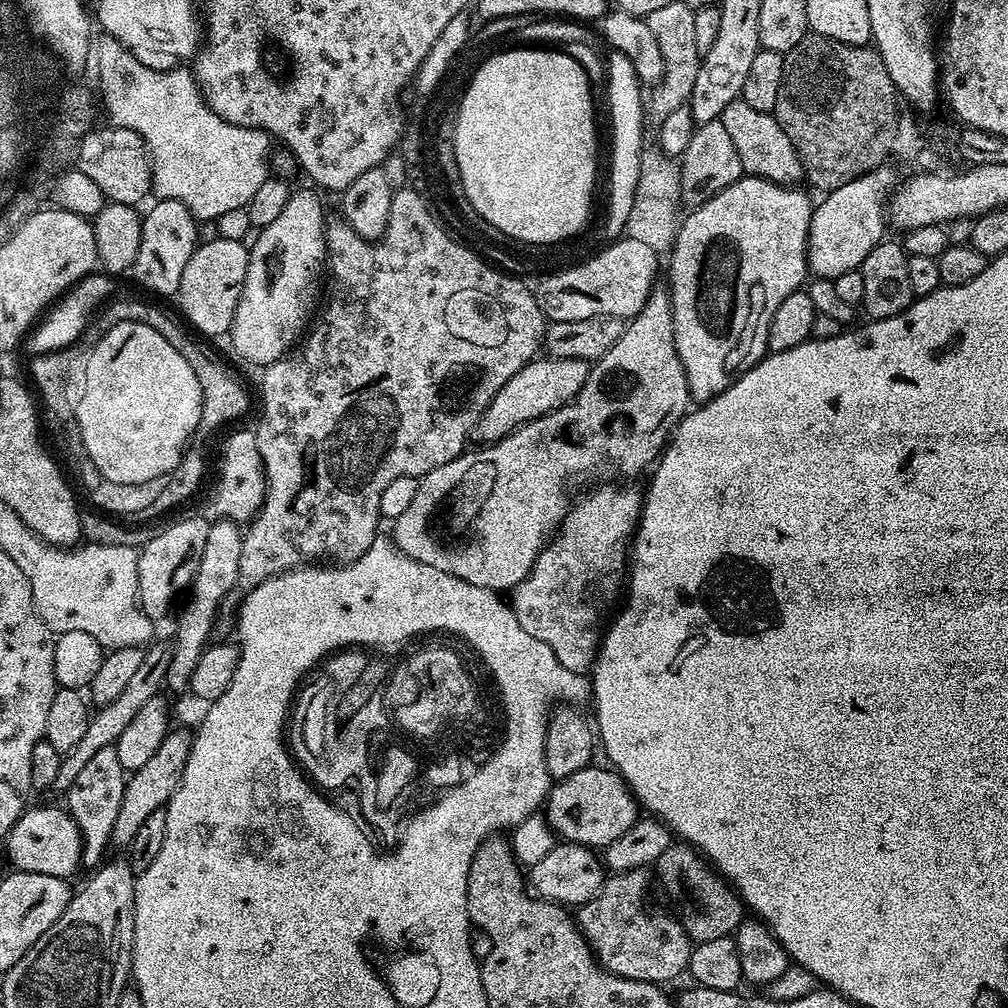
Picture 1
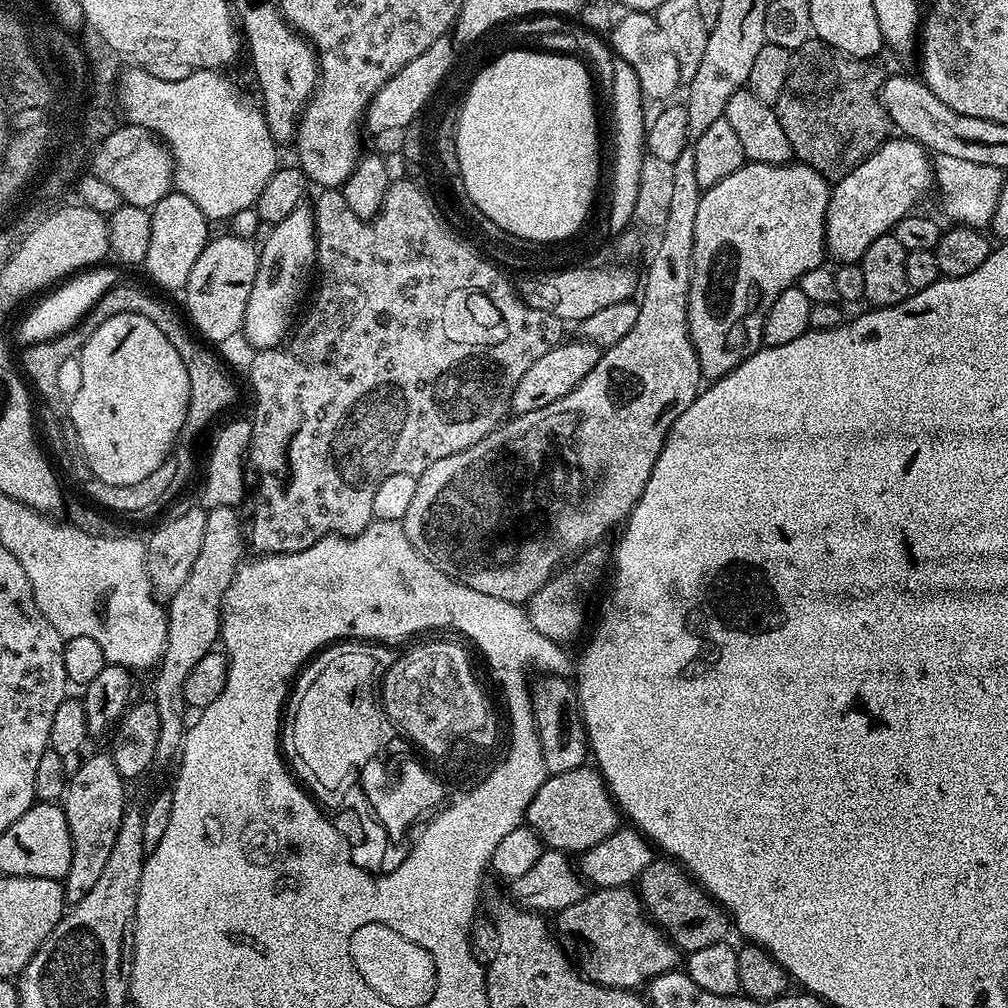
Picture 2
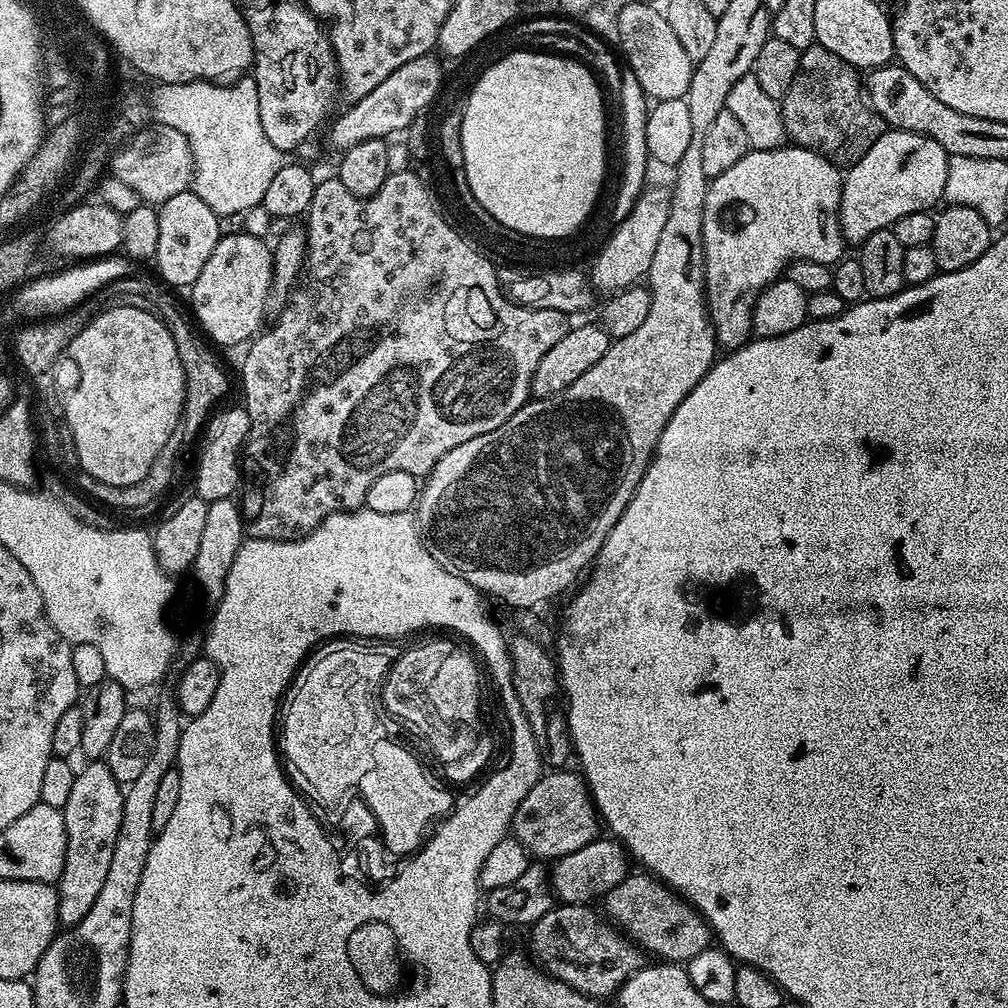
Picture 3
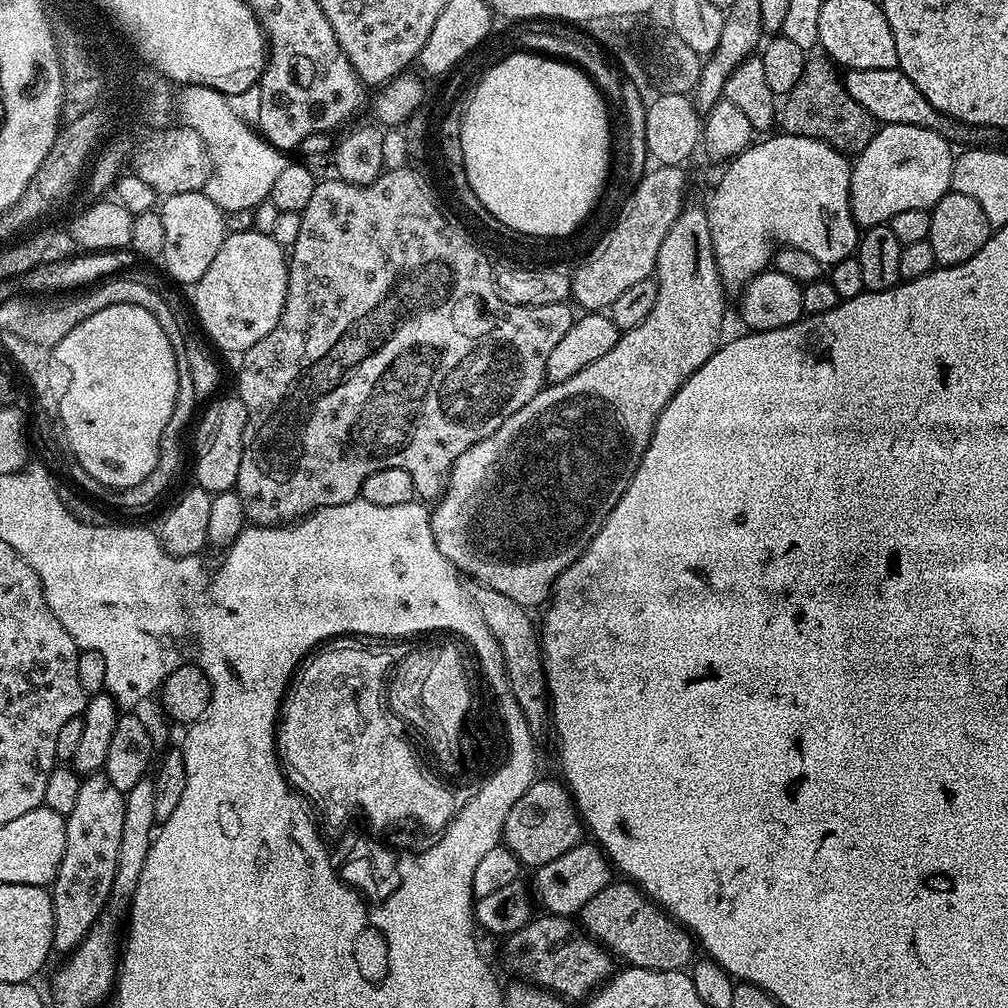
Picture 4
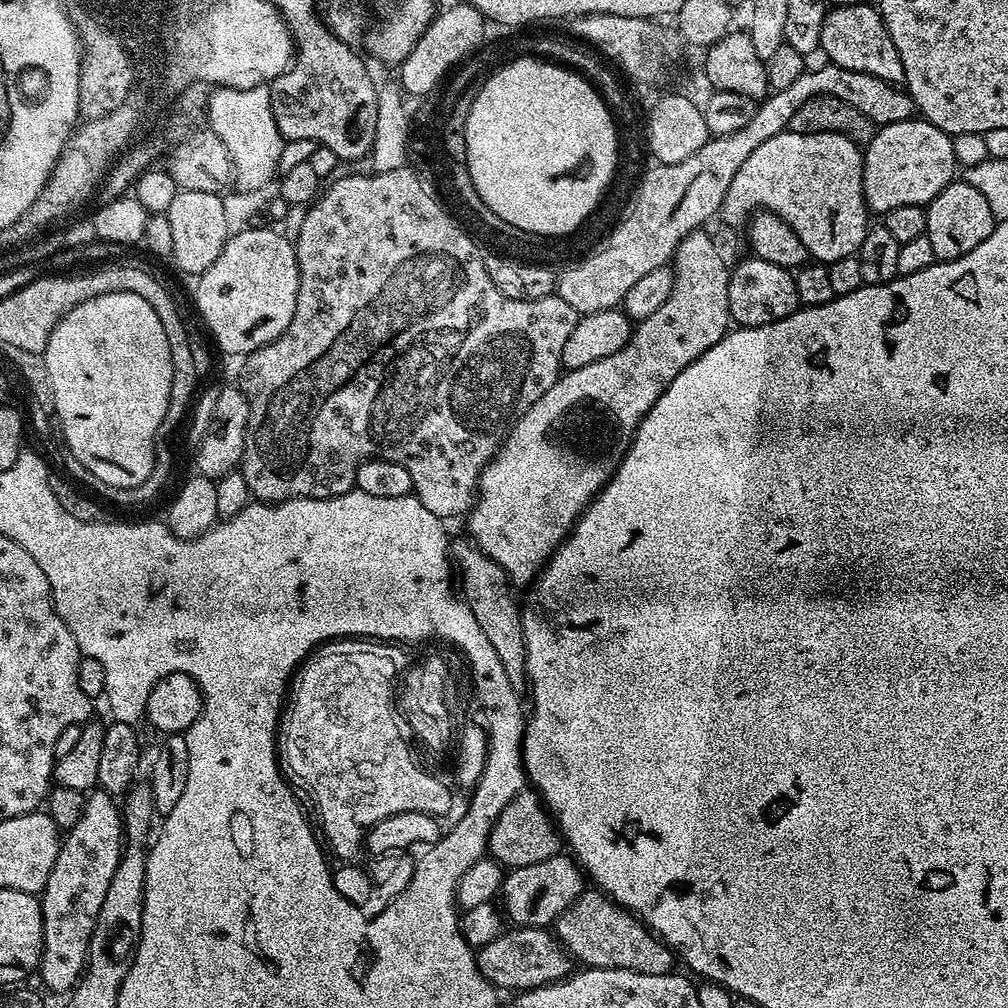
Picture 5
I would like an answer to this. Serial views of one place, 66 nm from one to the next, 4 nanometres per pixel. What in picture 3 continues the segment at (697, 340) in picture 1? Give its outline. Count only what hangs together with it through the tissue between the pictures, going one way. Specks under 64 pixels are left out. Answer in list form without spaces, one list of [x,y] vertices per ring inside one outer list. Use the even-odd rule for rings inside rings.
[[[785,146],[749,150],[730,170],[711,177],[702,213],[704,246],[704,302],[721,349],[735,350],[753,335],[752,308],[767,284],[781,279],[789,264],[809,260],[829,266],[845,255],[846,241],[840,225],[844,177],[841,169],[812,148]]]

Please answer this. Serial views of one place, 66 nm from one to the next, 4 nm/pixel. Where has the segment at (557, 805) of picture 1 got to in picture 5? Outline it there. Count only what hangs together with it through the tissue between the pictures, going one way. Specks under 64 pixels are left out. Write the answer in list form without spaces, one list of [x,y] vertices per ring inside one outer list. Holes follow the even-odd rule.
[[[525,790],[498,814],[488,835],[487,855],[511,870],[522,866],[534,866],[534,862],[546,862],[546,858],[557,855],[562,848],[562,837],[539,795]]]

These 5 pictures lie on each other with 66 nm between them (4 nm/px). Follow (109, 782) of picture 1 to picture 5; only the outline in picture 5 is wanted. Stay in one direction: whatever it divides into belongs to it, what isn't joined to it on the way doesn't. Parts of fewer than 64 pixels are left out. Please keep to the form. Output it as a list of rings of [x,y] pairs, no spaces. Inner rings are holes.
[[[92,790],[87,793],[84,802],[84,813],[74,827],[67,829],[60,845],[60,853],[54,862],[54,870],[50,870],[50,878],[46,878],[46,886],[39,897],[40,909],[44,925],[44,953],[40,955],[38,976],[52,992],[71,993],[80,983],[84,975],[84,965],[88,963],[88,947],[94,934],[94,926],[98,914],[102,910],[102,902],[106,902],[106,890],[110,890],[110,882],[114,878],[114,870],[118,870],[122,845],[125,843],[124,817],[117,797],[103,790]]]

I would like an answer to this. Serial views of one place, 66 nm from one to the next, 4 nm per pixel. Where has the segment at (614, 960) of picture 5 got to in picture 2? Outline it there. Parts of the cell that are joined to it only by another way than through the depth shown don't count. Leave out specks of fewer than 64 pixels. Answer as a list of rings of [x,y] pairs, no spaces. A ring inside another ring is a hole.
[[[653,858],[650,866],[642,870],[638,881],[638,895],[643,911],[657,928],[666,933],[669,941],[675,944],[681,953],[703,950],[706,946],[722,944],[729,939],[729,913],[671,858]]]

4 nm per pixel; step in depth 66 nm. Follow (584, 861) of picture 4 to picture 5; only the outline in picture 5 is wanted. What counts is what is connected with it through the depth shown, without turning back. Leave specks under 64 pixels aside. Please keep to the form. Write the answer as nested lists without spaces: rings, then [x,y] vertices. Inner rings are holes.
[[[557,854],[546,862],[534,862],[534,866],[511,869],[505,875],[502,912],[517,928],[548,928],[585,891],[586,877],[580,865],[571,855]]]

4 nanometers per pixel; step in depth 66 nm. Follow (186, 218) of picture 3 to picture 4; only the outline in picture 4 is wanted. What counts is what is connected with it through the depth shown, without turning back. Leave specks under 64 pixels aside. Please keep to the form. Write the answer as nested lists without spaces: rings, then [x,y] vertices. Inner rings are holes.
[[[207,191],[187,192],[163,197],[158,211],[162,218],[162,227],[166,233],[166,246],[162,257],[162,265],[180,284],[195,286],[206,274],[210,262],[222,246],[226,235],[224,228],[225,213],[220,211],[209,198]]]

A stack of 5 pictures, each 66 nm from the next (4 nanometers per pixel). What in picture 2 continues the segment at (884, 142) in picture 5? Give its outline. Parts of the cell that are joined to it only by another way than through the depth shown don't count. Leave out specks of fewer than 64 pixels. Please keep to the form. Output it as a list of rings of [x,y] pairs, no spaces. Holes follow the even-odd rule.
[[[889,138],[874,154],[870,154],[850,174],[831,185],[828,198],[828,209],[824,219],[824,247],[827,255],[840,264],[855,264],[866,254],[866,246],[874,238],[889,235],[899,220],[909,215],[912,208],[928,191],[934,188],[933,168],[930,153],[918,142],[907,138]]]

